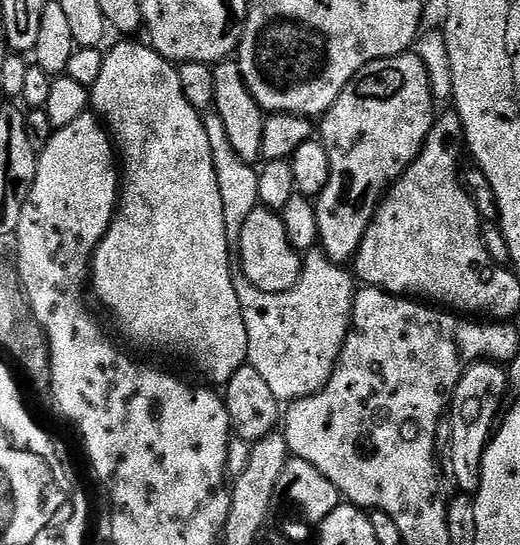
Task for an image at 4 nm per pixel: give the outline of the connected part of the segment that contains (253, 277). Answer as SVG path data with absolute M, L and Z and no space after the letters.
M260 204L241 224L241 236L239 237L239 248L237 251L238 269L261 292L289 292L293 284L303 271L304 259L300 251L289 244L289 236L285 232L285 224L282 217L276 211L266 208Z

